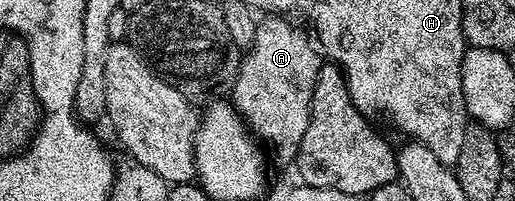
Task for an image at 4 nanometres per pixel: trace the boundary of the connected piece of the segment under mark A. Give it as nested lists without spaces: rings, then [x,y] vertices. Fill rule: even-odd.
[[[289,18],[263,19],[255,29],[255,40],[241,56],[232,88],[232,102],[246,127],[262,143],[270,143],[271,153],[280,162],[293,164],[298,157],[304,129],[308,129],[312,93],[324,59],[319,48],[313,42],[310,44],[305,33],[293,27]]]

